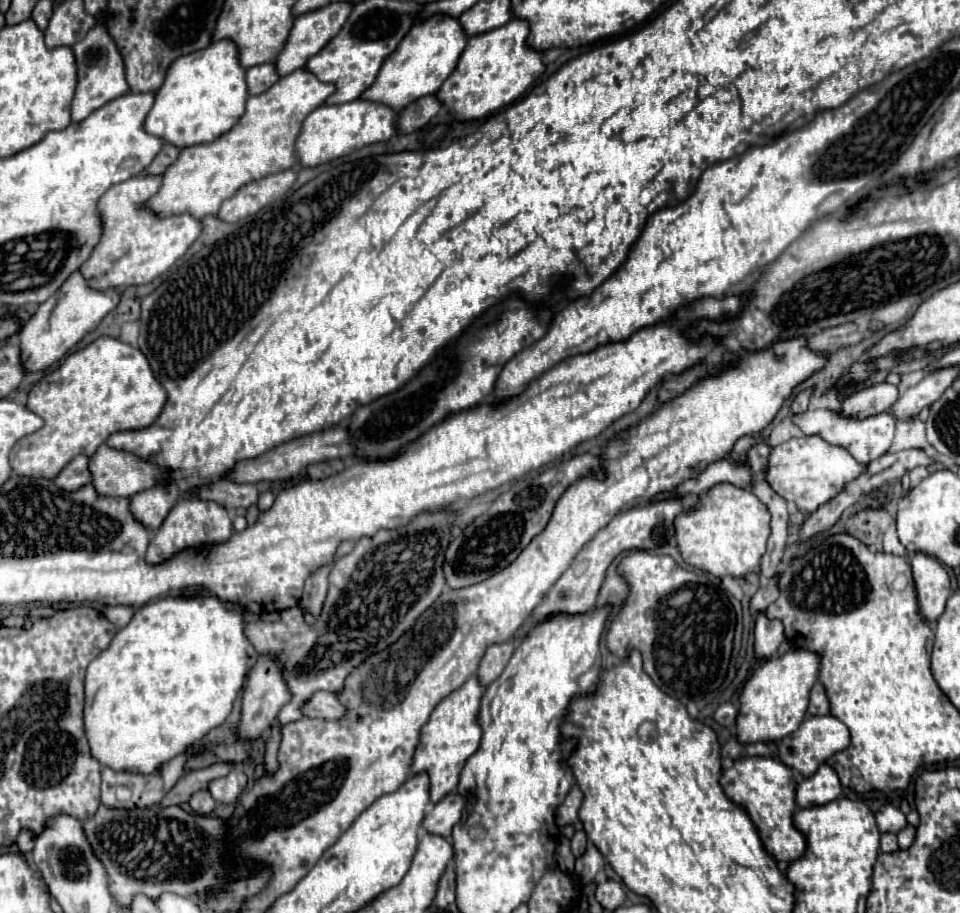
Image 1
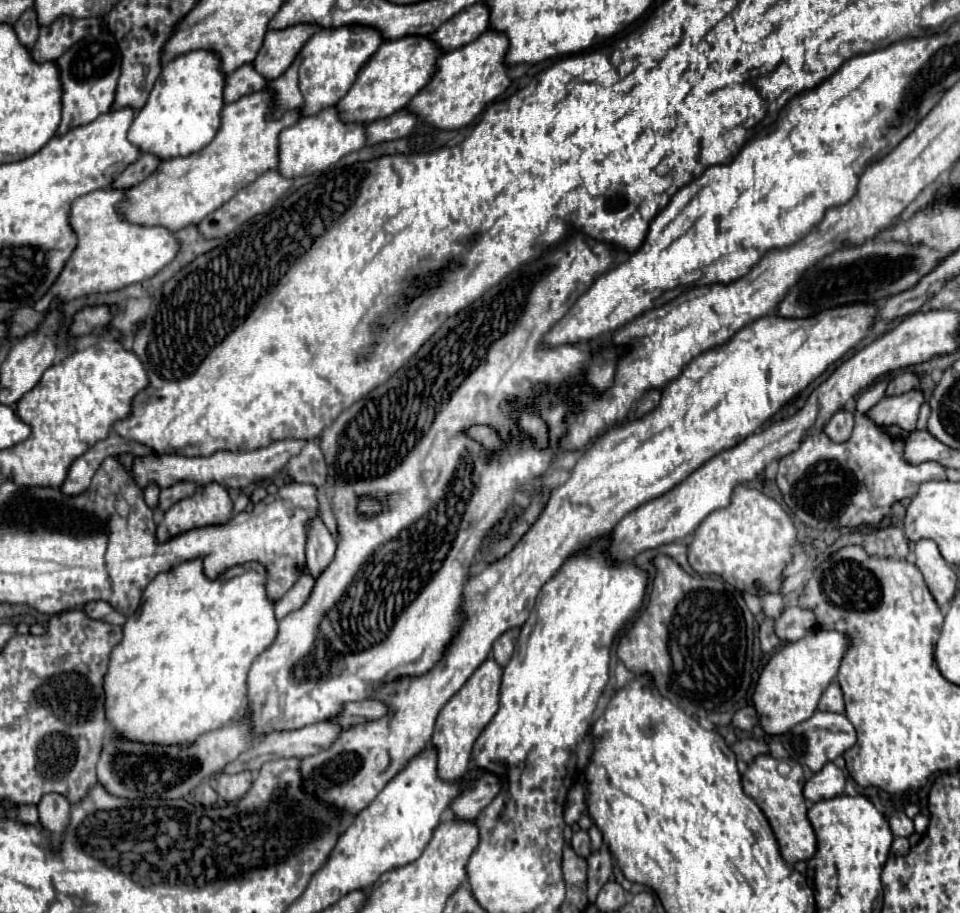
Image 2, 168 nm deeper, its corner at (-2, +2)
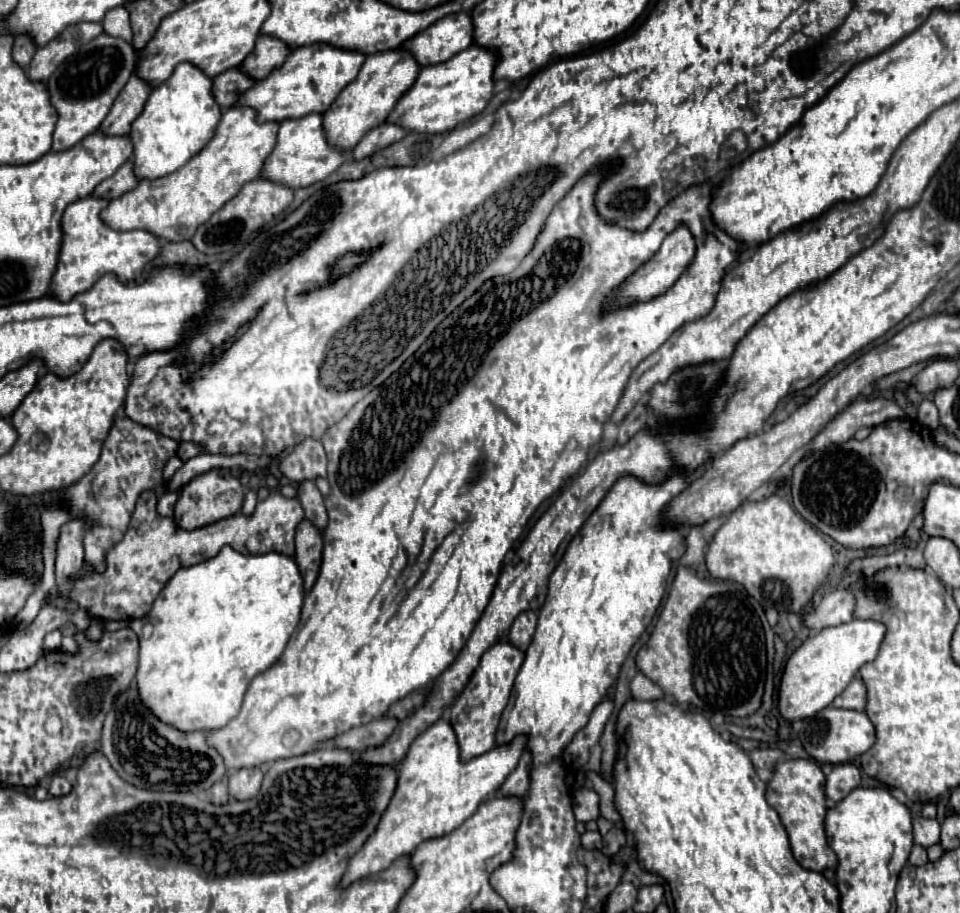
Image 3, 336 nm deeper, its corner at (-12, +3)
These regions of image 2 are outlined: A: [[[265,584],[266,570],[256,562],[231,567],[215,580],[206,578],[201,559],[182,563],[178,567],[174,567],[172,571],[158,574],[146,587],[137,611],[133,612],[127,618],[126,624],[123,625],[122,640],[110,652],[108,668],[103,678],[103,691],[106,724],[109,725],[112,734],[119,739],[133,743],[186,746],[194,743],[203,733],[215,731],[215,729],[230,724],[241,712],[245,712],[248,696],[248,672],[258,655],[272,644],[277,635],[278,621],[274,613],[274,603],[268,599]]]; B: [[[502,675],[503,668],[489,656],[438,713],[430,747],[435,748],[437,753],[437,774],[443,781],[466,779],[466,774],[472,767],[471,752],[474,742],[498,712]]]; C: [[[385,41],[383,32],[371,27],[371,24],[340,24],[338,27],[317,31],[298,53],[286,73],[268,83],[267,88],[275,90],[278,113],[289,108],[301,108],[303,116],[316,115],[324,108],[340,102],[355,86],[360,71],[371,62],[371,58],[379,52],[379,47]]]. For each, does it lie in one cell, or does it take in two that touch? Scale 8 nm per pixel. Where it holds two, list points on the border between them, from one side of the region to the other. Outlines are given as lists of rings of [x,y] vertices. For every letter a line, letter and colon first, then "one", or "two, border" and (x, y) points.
A: one
B: one
C: one

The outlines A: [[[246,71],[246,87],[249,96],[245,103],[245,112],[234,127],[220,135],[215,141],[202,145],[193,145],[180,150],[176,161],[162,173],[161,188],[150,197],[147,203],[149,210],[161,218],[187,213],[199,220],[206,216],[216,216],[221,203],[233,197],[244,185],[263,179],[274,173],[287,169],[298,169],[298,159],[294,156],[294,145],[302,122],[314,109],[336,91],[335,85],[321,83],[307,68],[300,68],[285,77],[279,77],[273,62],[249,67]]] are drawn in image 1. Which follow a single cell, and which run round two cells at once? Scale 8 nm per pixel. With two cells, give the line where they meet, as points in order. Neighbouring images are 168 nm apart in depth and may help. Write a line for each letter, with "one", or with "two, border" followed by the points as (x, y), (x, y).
A: two, border (279, 78), (264, 92), (249, 96)

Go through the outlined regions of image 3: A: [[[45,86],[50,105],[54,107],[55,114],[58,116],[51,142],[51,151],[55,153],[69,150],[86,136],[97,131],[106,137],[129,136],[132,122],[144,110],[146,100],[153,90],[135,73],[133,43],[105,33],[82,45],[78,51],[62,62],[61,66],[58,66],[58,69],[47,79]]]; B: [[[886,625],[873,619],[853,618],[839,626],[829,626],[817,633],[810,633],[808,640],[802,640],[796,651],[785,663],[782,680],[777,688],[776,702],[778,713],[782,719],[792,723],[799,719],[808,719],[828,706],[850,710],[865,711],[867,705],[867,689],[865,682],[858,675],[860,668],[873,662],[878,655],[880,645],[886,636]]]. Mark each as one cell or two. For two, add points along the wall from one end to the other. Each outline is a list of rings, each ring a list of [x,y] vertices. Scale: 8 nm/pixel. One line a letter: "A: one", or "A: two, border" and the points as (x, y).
A: two, border (134, 73), (130, 75), (113, 100), (107, 114), (98, 126), (99, 130)
B: two, border (857, 675), (833, 700), (833, 704)

